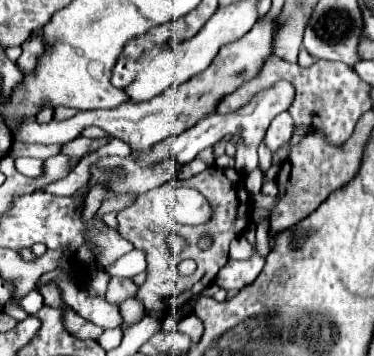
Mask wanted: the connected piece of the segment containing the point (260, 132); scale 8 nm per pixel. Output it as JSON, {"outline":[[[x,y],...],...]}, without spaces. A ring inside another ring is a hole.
{"outline":[[[277,81],[273,87],[265,89],[265,91],[259,91],[247,105],[243,105],[241,109],[237,111],[231,111],[227,115],[221,115],[221,113],[211,113],[207,115],[207,119],[201,119],[197,125],[189,127],[187,131],[183,131],[181,135],[175,135],[173,139],[165,139],[161,143],[157,143],[155,147],[151,147],[143,159],[145,163],[159,163],[161,159],[169,159],[169,157],[177,157],[181,163],[189,163],[197,157],[199,151],[203,151],[205,147],[213,147],[223,135],[233,135],[233,137],[241,137],[243,139],[243,145],[238,147],[235,155],[235,169],[241,173],[249,173],[253,169],[259,167],[259,161],[257,161],[257,145],[261,143],[261,139],[265,137],[265,131],[269,127],[269,123],[273,121],[275,115],[283,113],[289,109],[289,105],[293,103],[295,99],[295,87],[289,83],[289,81]]]}

